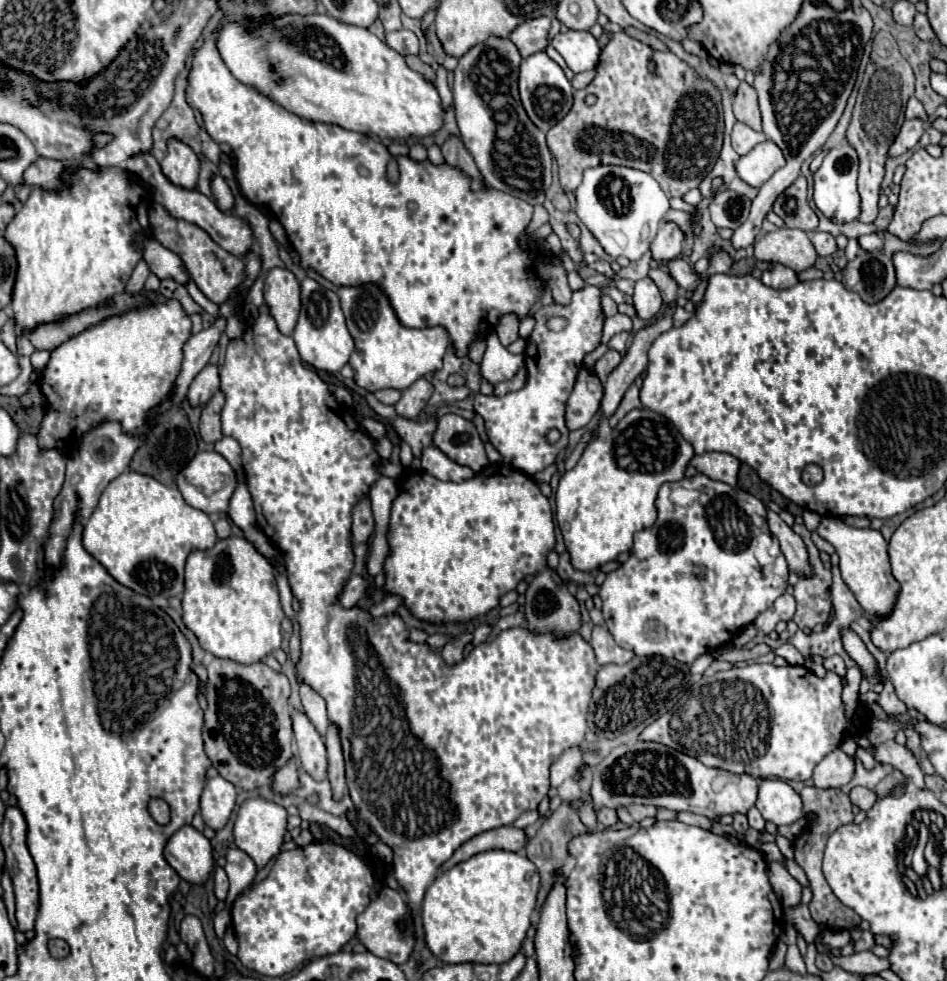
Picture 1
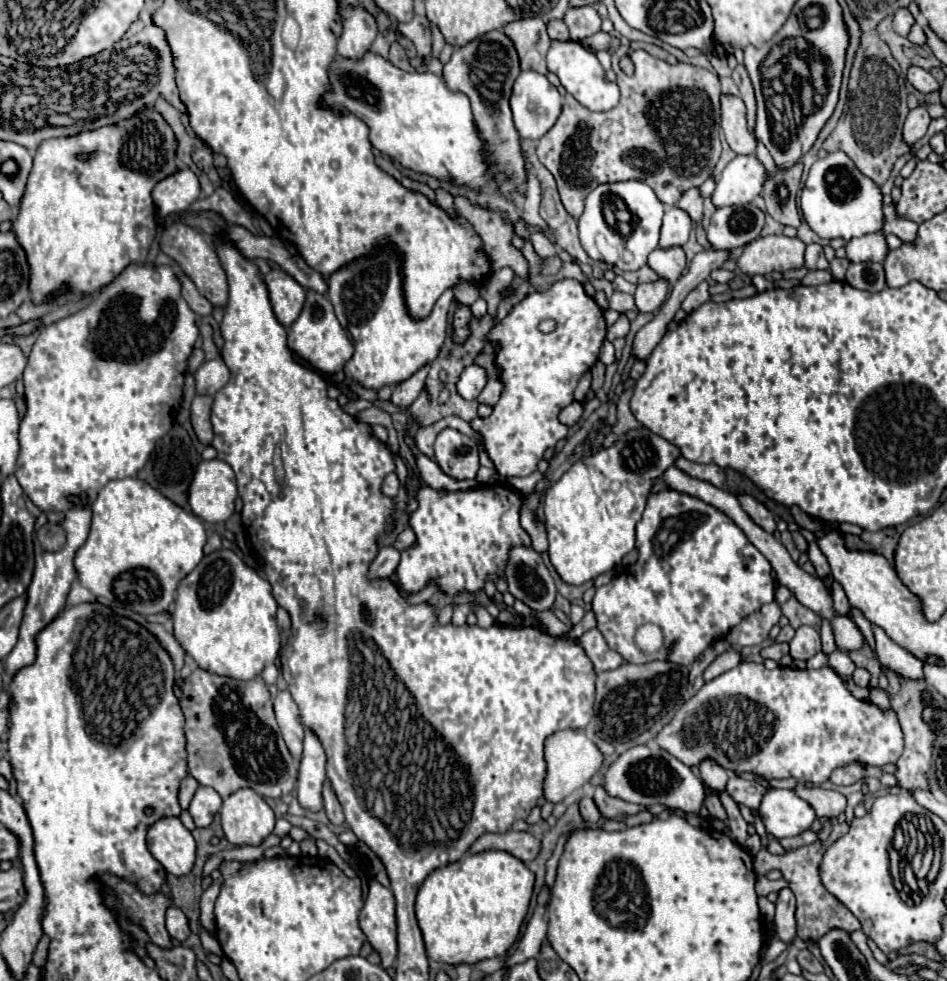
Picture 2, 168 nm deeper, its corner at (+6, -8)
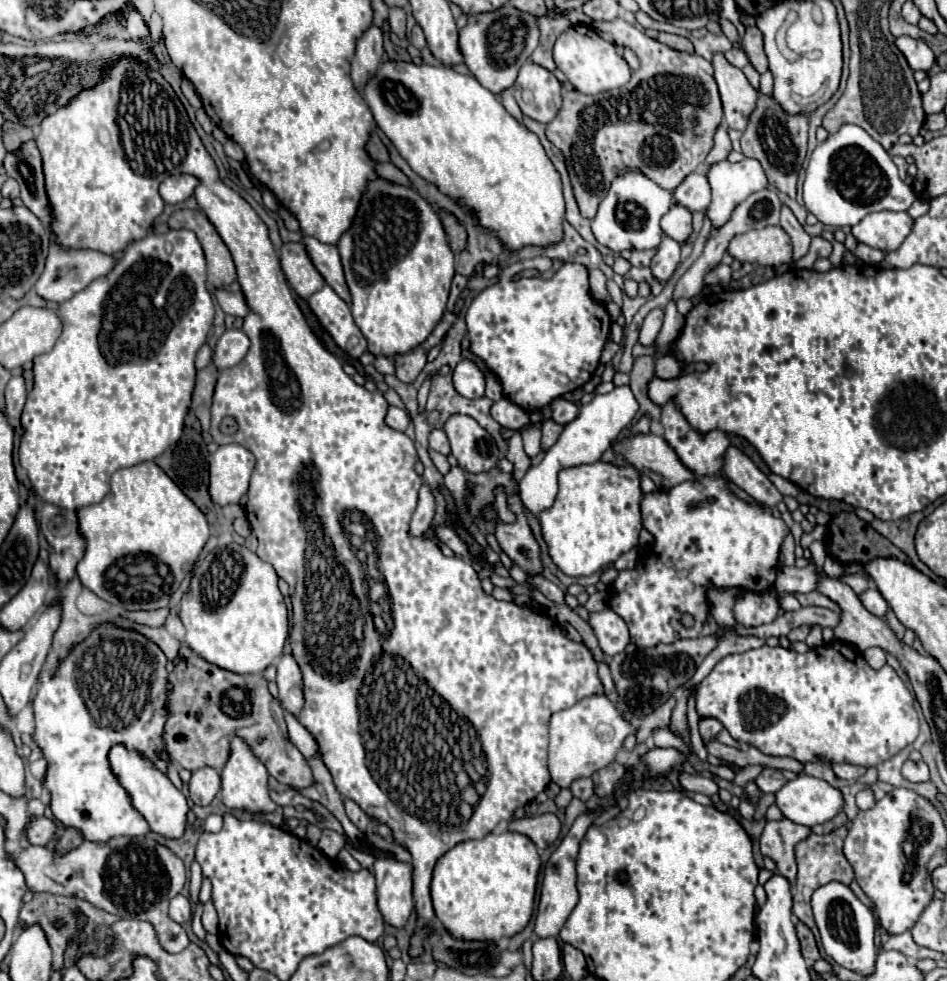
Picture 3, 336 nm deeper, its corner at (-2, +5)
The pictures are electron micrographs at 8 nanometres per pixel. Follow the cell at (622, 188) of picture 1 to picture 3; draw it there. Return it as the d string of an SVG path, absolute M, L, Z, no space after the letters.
M631 170L617 176L611 182L607 196L601 200L597 216L591 220L591 230L603 246L621 252L621 250L649 250L657 248L661 242L659 220L671 208L671 192L657 186L645 174Z

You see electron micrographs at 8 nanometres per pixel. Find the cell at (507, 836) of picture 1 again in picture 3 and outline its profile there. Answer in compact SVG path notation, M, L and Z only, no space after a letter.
M543 814L543 816L533 816L533 818L511 820L507 830L525 834L527 838L533 840L533 844L539 850L543 850L557 840L557 836L561 832L561 822L555 814Z

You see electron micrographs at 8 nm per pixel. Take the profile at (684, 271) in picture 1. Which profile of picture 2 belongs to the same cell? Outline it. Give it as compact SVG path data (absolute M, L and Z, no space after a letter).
M667 247L667 249L653 249L649 253L649 267L659 275L665 277L669 283L675 283L683 269L685 269L685 251L683 247Z

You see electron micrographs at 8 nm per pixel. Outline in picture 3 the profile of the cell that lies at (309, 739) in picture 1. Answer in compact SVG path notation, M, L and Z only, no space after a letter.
M283 654L277 662L277 686L281 706L293 716L297 716L305 704L305 698L303 698L301 670L291 654Z

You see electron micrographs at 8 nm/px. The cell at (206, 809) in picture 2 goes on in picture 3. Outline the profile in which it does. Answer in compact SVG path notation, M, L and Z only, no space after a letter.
M201 768L193 772L189 782L189 794L197 806L209 806L219 790L221 790L221 776L217 770Z

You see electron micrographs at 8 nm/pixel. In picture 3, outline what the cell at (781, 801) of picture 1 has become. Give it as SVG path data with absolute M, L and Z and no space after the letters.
M807 774L787 782L775 794L775 804L785 818L809 828L831 820L843 810L841 792L825 780L817 780Z

